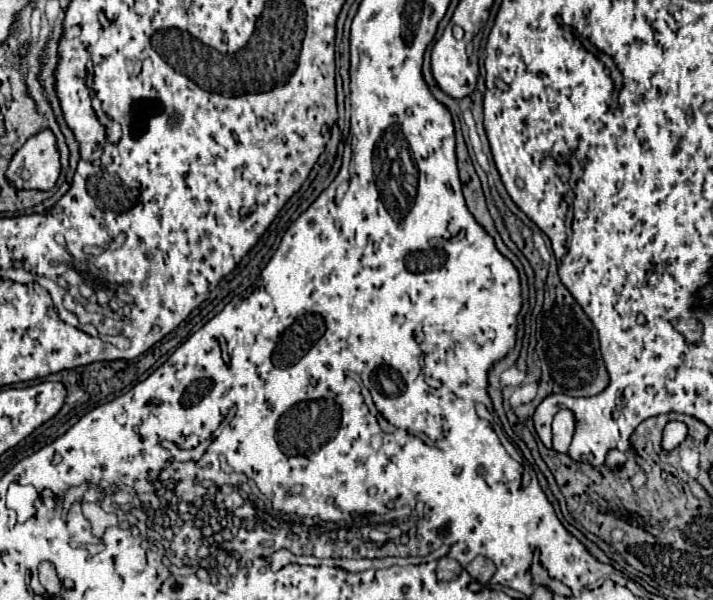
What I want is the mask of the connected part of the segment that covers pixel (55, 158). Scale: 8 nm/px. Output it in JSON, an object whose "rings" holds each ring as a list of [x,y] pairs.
{"rings":[[[50,128],[30,136],[14,154],[6,178],[18,188],[50,190],[60,176],[60,152]]]}

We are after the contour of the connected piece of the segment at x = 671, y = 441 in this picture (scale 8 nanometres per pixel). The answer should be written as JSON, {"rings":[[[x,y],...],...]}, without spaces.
{"rings":[[[668,422],[664,426],[662,446],[666,452],[672,452],[684,440],[686,440],[686,424],[682,424],[682,422]]]}

